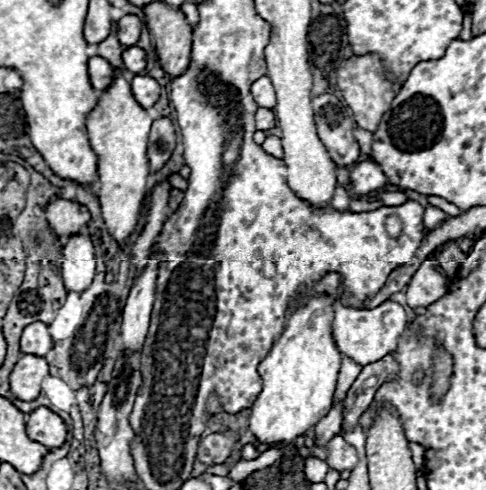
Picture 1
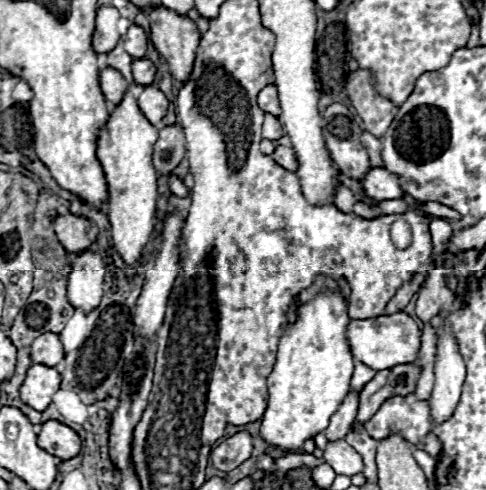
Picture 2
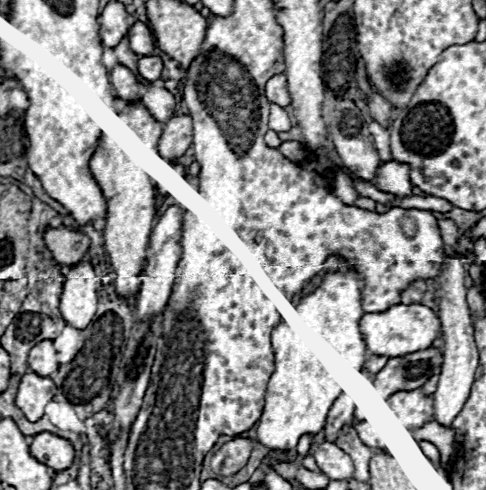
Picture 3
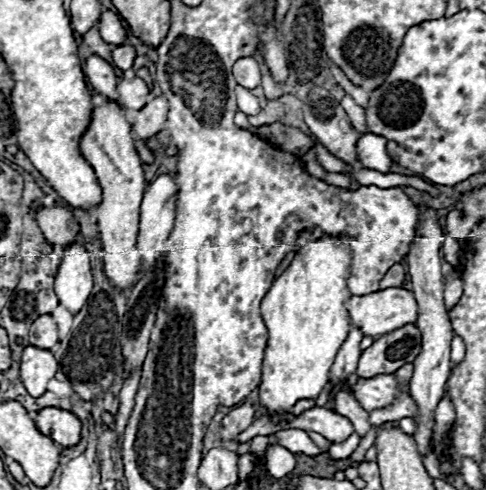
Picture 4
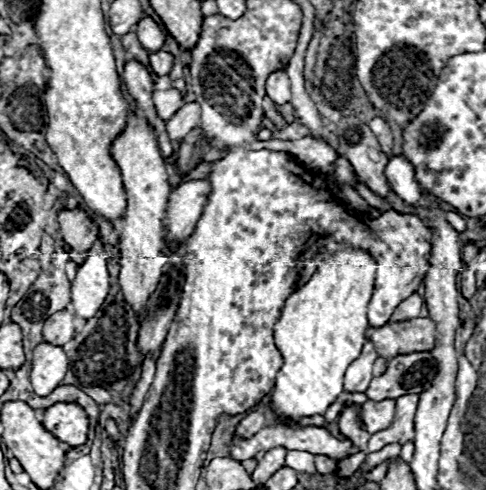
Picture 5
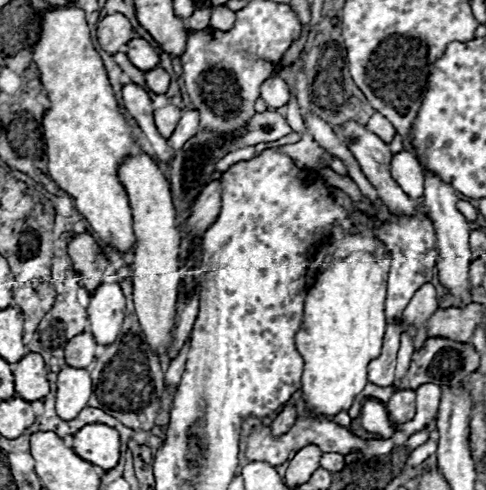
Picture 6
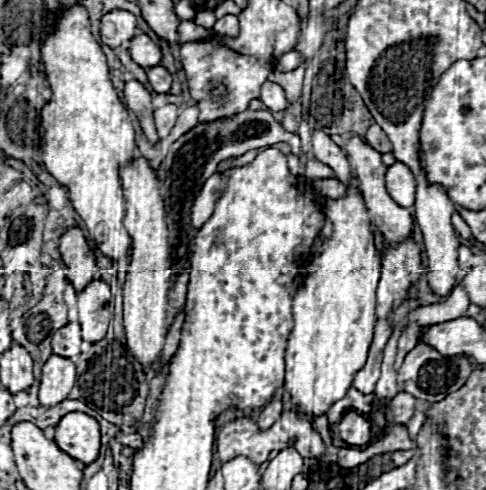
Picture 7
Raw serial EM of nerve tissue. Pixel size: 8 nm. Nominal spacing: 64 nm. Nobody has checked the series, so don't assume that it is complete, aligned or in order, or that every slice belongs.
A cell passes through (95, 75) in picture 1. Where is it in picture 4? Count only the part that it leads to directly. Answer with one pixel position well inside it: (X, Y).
(101, 74)

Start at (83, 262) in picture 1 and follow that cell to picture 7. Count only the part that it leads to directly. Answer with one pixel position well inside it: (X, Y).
(96, 304)

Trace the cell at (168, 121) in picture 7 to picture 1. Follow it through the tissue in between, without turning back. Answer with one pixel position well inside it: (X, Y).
(147, 92)

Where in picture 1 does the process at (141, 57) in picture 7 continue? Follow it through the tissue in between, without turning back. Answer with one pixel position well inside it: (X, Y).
(129, 27)

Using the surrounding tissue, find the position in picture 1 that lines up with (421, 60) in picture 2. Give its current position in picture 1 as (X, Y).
(415, 51)

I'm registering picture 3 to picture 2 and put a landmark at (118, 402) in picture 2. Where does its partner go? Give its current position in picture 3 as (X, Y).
(109, 411)

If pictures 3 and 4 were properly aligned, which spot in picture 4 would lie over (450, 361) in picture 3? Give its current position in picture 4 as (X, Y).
(426, 341)

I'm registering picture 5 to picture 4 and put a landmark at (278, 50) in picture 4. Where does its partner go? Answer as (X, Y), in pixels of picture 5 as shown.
(312, 68)

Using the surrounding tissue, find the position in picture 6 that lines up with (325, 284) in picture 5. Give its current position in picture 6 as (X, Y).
(337, 283)

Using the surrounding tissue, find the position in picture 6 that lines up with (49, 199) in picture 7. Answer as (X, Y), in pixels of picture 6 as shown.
(58, 208)

